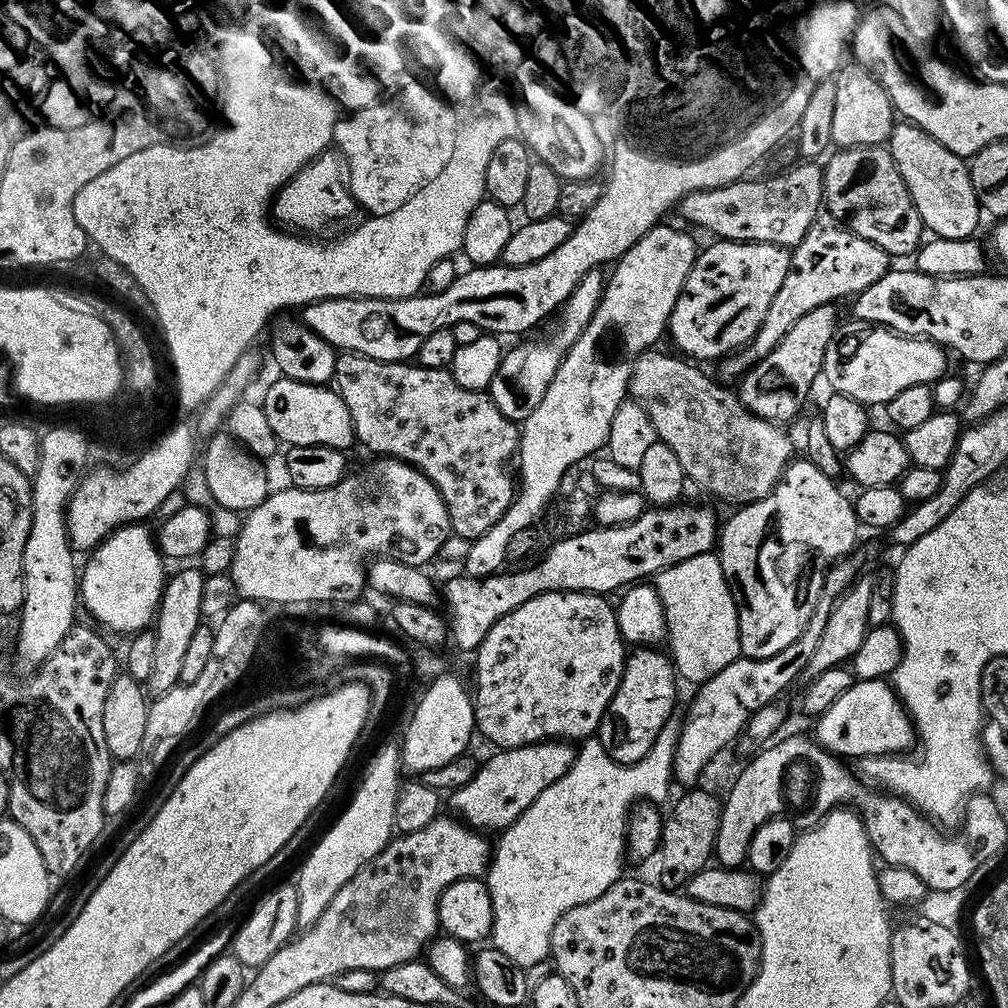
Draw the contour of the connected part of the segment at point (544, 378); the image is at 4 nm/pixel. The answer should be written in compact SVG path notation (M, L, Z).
M601 269L588 271L579 280L578 286L561 307L558 314L560 318L553 326L550 336L524 342L501 357L499 368L489 384L488 393L507 420L512 420L517 424L521 423L533 413L534 408L541 402L562 358L569 352L570 346L578 340L578 335L582 334L582 330L589 325L590 318L597 309L606 283L605 275L602 273Z

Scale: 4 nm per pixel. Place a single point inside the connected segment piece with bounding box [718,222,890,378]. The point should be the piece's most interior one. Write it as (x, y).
(831, 262)

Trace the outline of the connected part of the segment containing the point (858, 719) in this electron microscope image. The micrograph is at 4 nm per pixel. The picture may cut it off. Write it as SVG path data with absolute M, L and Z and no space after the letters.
M887 679L856 680L820 716L815 717L814 739L820 747L837 758L848 756L895 756L909 751L918 737L912 727L912 717L900 703L895 688Z

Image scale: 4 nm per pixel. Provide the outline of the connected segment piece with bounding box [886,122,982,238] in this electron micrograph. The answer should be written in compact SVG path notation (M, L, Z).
M911 122L893 123L892 135L888 137L886 147L910 190L910 198L914 198L914 206L918 206L925 229L946 238L972 236L980 224L982 209L976 201L965 157L954 154L930 133Z

